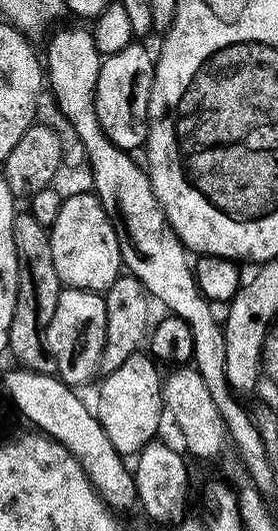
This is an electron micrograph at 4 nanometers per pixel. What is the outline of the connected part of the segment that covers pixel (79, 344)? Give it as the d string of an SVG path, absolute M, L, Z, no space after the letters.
M76 287L62 288L57 297L57 309L53 309L53 321L49 321L49 329L47 330L47 348L52 357L55 358L55 369L60 379L72 389L79 389L82 383L87 383L95 375L95 370L100 370L103 362L103 350L107 344L107 301L100 293L89 290L79 290Z

